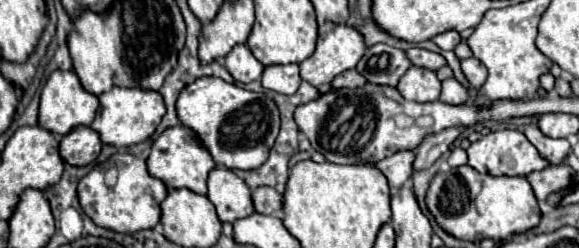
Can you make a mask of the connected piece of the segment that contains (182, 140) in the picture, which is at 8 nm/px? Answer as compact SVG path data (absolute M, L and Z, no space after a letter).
M184 125L168 127L154 143L148 157L148 171L152 177L160 179L168 189L180 189L186 187L194 193L206 195L206 177L216 167L210 153L202 147L196 133Z

